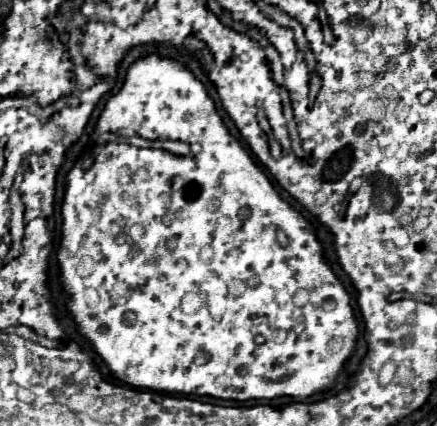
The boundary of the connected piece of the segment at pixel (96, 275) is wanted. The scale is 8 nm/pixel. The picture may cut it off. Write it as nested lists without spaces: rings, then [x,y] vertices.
[[[155,54],[145,56],[127,70],[123,88],[107,102],[97,126],[115,130],[121,136],[139,134],[147,140],[181,140],[187,142],[193,152],[193,156],[181,158],[165,150],[135,148],[131,144],[107,144],[105,148],[97,150],[97,160],[91,170],[85,172],[77,164],[67,174],[67,192],[61,204],[61,246],[57,250],[63,292],[69,296],[69,312],[75,318],[79,332],[95,346],[95,352],[103,358],[115,378],[141,390],[213,396],[223,400],[271,400],[277,396],[293,396],[305,400],[315,392],[327,390],[337,380],[343,362],[355,350],[357,322],[349,304],[351,296],[321,256],[321,244],[315,238],[311,224],[277,194],[267,174],[257,168],[251,154],[223,126],[205,86],[189,70],[185,70],[183,64]]]

